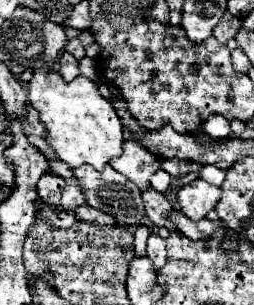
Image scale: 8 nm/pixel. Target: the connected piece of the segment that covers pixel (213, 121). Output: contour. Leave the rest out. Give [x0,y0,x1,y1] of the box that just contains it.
[203,115,231,139]

